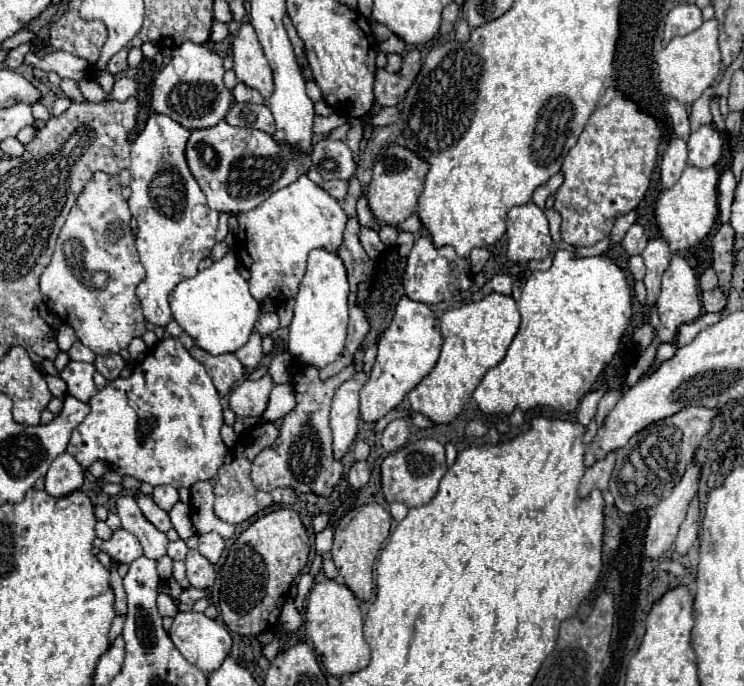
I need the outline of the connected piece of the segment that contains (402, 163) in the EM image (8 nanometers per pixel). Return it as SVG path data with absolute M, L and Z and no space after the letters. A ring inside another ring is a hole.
M391 145L373 165L373 179L367 187L369 209L385 225L399 225L417 209L417 199L423 191L423 181L427 175L427 163L409 149L401 145Z

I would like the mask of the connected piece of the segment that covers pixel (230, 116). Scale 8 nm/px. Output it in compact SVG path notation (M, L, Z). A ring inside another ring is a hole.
M233 103L233 107L225 115L225 121L237 127L251 127L265 133L275 133L275 119L267 105Z

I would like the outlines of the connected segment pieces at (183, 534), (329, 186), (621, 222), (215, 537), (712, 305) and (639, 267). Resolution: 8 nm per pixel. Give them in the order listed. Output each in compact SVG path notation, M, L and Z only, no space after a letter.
M181 501L169 511L169 517L171 517L171 523L173 523L173 529L179 533L179 537L183 541L187 541L191 535L195 535L195 527L191 525L191 519L189 519L189 507L183 505Z
M331 179L331 181L325 181L323 183L323 189L331 195L331 197L335 197L335 199L343 199L345 197L345 193L347 193L347 183L345 181L339 181L339 179Z
M631 211L631 213L627 213L627 215L621 215L621 217L615 221L609 239L611 239L613 243L619 243L619 241L625 237L627 229L629 229L633 223L635 223L635 211Z
M219 533L199 535L199 553L205 555L211 563L217 563L223 553L223 539L219 537Z
M717 287L713 291L705 291L701 295L701 303L703 303L705 311L709 311L709 313L721 313L725 309L725 305L727 305L727 293L721 287Z
M639 255L629 259L627 269L629 269L629 271L631 271L631 275L635 277L635 281L641 281L641 279L643 279L643 275L645 275L645 265L643 265L643 259L641 259Z

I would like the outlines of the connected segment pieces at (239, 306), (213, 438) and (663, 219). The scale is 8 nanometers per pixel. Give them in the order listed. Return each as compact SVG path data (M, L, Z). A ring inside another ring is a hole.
M231 251L209 269L181 281L173 289L169 303L173 319L181 325L181 329L193 337L197 347L211 355L233 353L243 347L259 319L259 303L251 297L247 281L237 271L237 257Z
M165 337L161 339L147 357L135 367L131 377L109 381L101 391L95 393L89 401L91 411L85 421L73 429L67 451L87 469L95 461L105 461L121 477L129 475L139 481L155 485L173 485L193 487L199 481L209 481L217 475L217 469L223 465L227 447L221 441L221 403L219 393L207 375L205 367L189 355L179 339Z
M689 165L683 171L681 179L673 187L663 189L657 195L655 225L659 229L659 237L669 243L671 253L691 249L693 245L703 241L707 237L707 233L711 231L711 227L717 219L717 213L719 213L719 209L717 209L717 179L719 179L719 171L715 167L709 167L703 171L703 169L695 169Z

